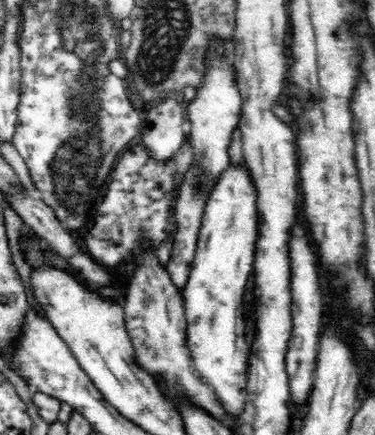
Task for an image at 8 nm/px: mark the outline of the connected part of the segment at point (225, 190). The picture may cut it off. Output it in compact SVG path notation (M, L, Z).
M229 163L218 176L218 183L207 196L194 262L181 295L187 323L186 344L190 348L193 369L226 405L225 411L236 419L243 416L246 405L251 351L244 334L243 295L246 280L253 273L260 212L254 177L244 165Z

